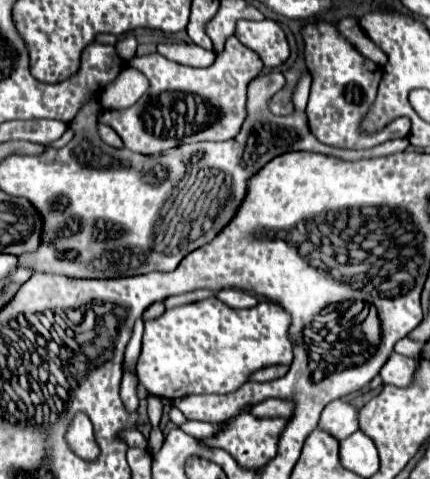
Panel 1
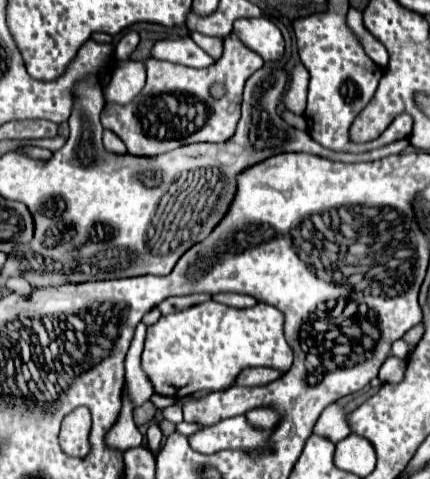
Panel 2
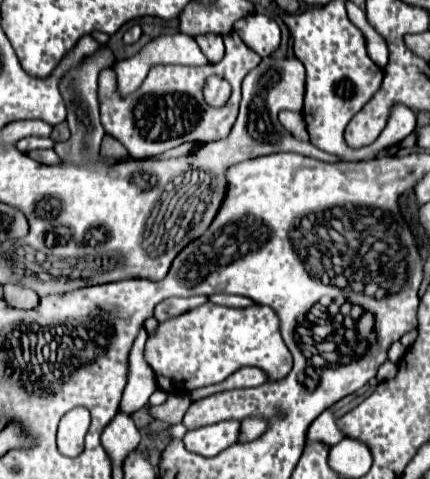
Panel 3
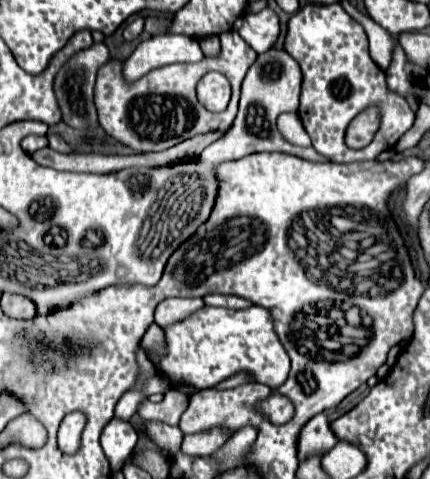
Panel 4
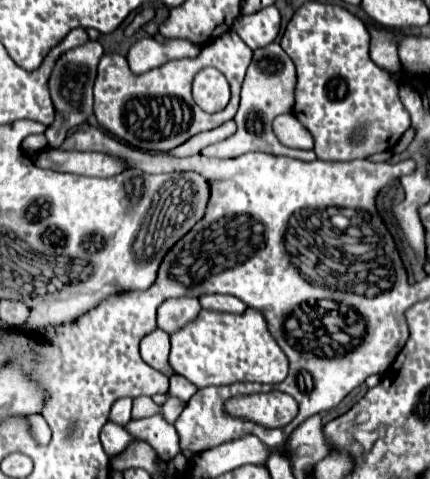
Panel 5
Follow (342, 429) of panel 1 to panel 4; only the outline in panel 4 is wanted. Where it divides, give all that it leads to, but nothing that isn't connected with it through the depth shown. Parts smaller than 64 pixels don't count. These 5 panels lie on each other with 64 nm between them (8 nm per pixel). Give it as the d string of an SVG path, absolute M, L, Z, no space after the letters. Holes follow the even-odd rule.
M326 414L314 416L300 434L300 460L304 460L310 452L324 454L338 442L338 436L330 428L330 420Z

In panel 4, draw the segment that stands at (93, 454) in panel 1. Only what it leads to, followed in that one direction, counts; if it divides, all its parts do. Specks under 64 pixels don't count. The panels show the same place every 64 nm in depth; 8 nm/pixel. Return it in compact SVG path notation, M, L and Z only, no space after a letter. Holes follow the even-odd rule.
M70 412L64 416L58 430L58 446L64 454L76 454L80 448L80 436L86 426L86 416L82 412Z

